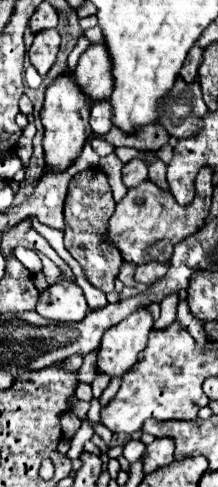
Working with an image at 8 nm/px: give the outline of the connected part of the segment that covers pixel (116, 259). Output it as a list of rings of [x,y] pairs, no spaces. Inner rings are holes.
[[[100,168],[78,172],[70,180],[70,188],[68,188],[66,204],[64,204],[64,216],[66,216],[64,242],[66,242],[68,252],[84,268],[84,274],[88,276],[88,280],[106,294],[114,290],[114,276],[118,274],[120,264],[122,264],[120,250],[114,244],[106,242],[108,218],[112,216],[114,208],[116,208],[116,202],[108,184],[108,176]]]

